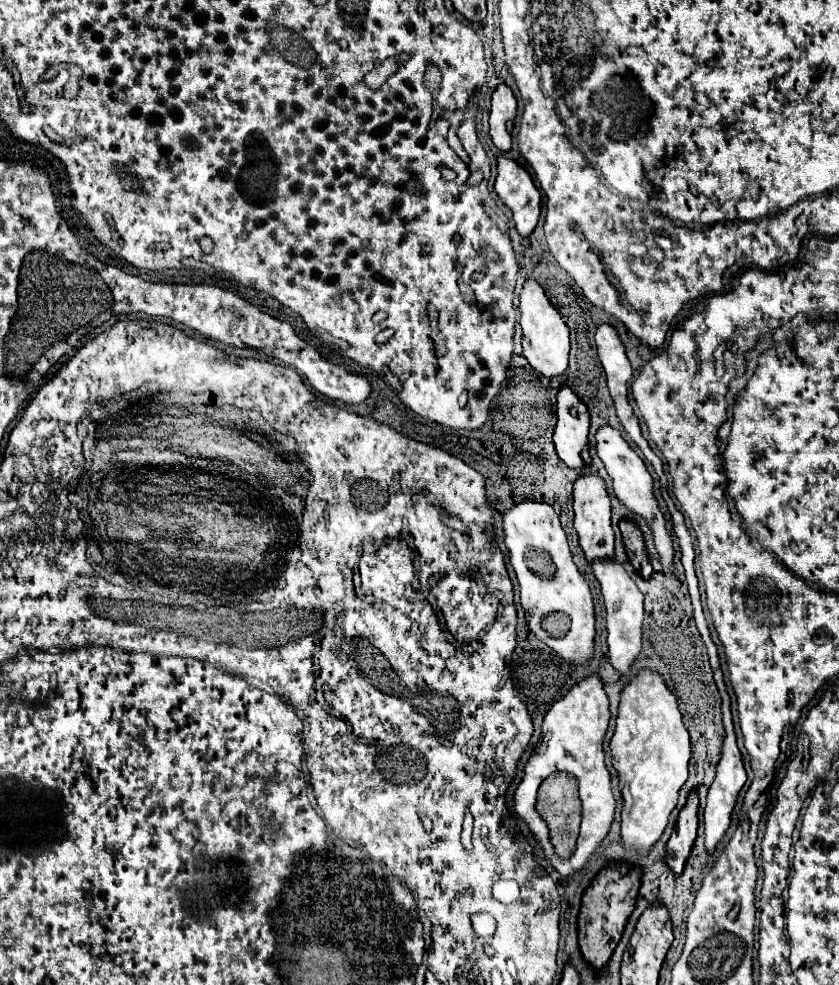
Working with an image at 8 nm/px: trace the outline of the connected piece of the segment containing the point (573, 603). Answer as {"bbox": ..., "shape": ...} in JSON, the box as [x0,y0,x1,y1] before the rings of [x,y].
{"bbox":[502,500,596,664],"shape":[[[532,500],[520,502],[502,514],[502,528],[504,528],[504,542],[510,552],[510,564],[516,572],[516,578],[520,584],[520,604],[526,612],[530,630],[544,644],[548,644],[554,652],[558,652],[566,662],[586,664],[592,658],[594,634],[596,634],[592,594],[590,594],[590,588],[588,588],[584,576],[578,572],[576,564],[572,562],[566,532],[560,526],[560,518],[558,518],[556,510],[544,502],[532,502]]]}

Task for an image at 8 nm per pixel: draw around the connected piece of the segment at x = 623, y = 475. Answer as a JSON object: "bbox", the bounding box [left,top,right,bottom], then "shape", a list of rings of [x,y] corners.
{"bbox":[596,424,674,570],"shape":[[[604,424],[598,428],[596,432],[596,454],[600,456],[600,460],[604,462],[608,474],[612,476],[612,482],[614,482],[614,494],[616,498],[628,506],[634,514],[642,516],[652,532],[654,532],[654,544],[656,544],[656,550],[660,554],[660,560],[662,560],[662,566],[666,570],[672,568],[672,558],[674,558],[674,548],[672,548],[672,540],[670,540],[670,532],[666,530],[666,520],[662,516],[662,512],[658,510],[658,502],[654,498],[654,492],[652,492],[652,476],[650,472],[646,470],[646,464],[642,462],[642,458],[632,450],[632,446],[622,438],[622,434],[618,430],[614,430],[612,426]]]}

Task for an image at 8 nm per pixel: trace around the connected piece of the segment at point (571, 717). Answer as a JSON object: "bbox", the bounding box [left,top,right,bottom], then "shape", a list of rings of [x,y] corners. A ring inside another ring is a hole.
{"bbox":[514,674,614,878],"shape":[[[592,674],[592,676],[586,676],[584,680],[576,682],[568,690],[568,694],[546,712],[544,724],[542,724],[542,740],[536,746],[536,752],[526,762],[524,778],[514,794],[516,814],[528,824],[534,838],[542,844],[544,856],[560,872],[562,878],[578,872],[588,862],[588,858],[594,854],[594,850],[606,838],[610,824],[614,820],[614,796],[612,796],[612,788],[610,788],[610,772],[604,764],[604,750],[602,750],[608,722],[610,722],[608,696],[604,692],[600,676]],[[548,770],[564,770],[568,774],[576,774],[576,780],[580,782],[582,821],[576,843],[576,854],[572,854],[572,858],[560,858],[554,852],[554,846],[548,836],[548,824],[536,811],[537,791],[540,788],[540,782],[544,778],[548,778]]]}

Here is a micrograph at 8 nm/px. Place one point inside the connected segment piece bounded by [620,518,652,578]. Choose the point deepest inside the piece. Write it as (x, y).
(633, 540)

